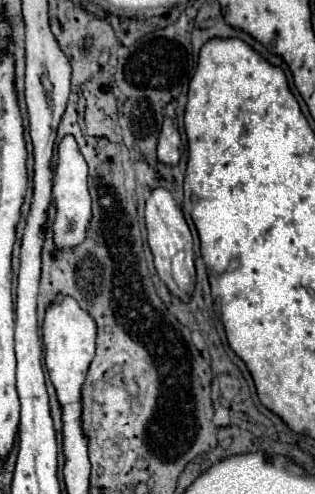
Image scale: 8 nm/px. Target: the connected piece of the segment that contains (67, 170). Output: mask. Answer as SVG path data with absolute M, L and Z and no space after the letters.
M64 136L58 142L58 164L54 168L52 178L52 202L56 206L56 218L54 218L54 248L58 250L70 250L78 244L82 244L86 228L92 220L92 200L88 192L88 164L78 150L78 144L74 136Z

